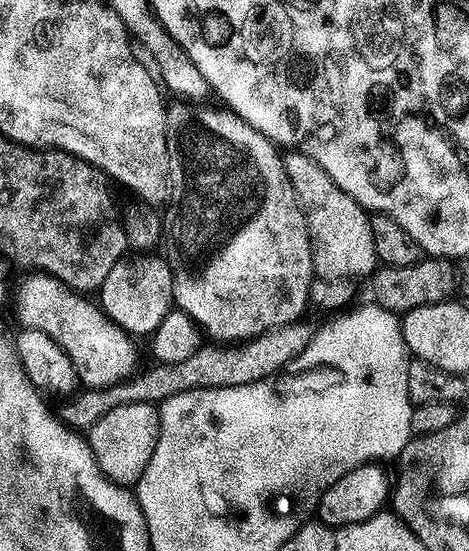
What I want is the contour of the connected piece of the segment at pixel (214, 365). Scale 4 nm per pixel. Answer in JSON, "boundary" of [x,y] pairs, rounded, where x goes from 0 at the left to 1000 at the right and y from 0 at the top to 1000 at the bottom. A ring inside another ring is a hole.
{"boundary":[[[655,581],[618,584],[569,599],[550,613],[529,615],[507,628],[433,624],[414,642],[382,657],[328,659],[324,666],[294,673],[271,690],[220,706],[181,704],[149,717],[122,746],[124,760],[158,780],[190,780],[196,770],[258,733],[318,731],[335,737],[360,719],[386,711],[431,708],[437,702],[510,702],[514,697],[544,695],[548,690],[576,686],[657,630],[655,606],[672,606],[674,593]]]}

